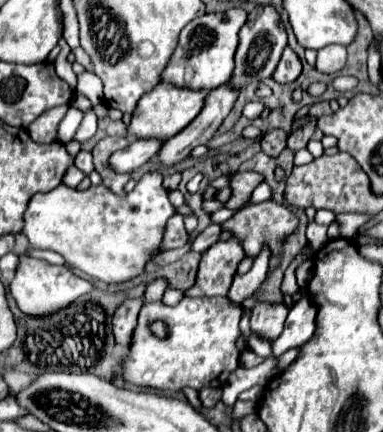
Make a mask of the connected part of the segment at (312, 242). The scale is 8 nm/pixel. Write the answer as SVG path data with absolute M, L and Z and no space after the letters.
M310 223L310 225L308 225L308 229L306 229L306 237L308 237L308 245L312 247L312 251L318 251L318 249L328 241L328 237L326 237L326 229L328 229L328 227L318 225L318 223Z

